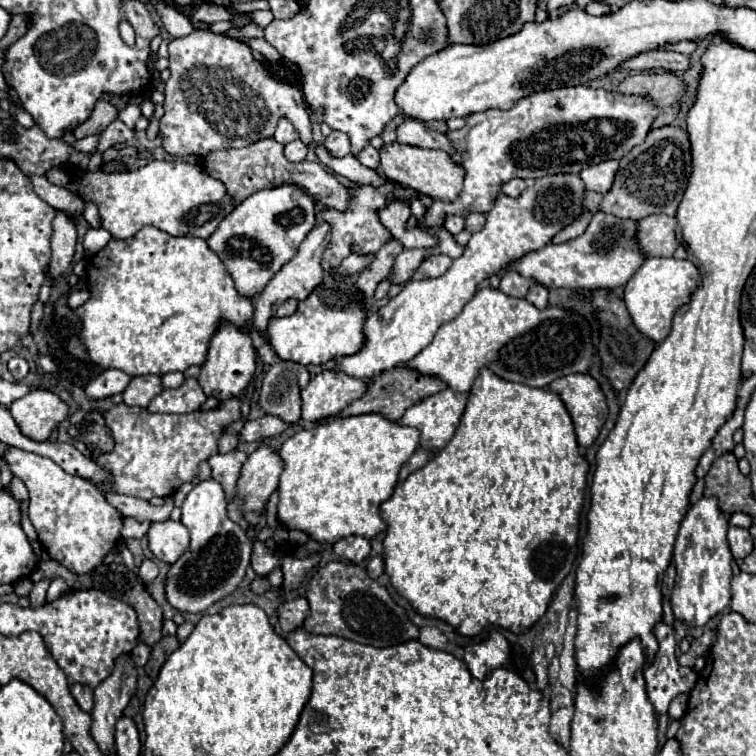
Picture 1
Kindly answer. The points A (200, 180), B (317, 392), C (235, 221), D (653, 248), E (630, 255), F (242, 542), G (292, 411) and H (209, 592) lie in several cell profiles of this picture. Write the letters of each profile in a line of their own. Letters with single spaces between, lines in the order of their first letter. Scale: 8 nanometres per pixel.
A
B
C
D
E
F H
G

